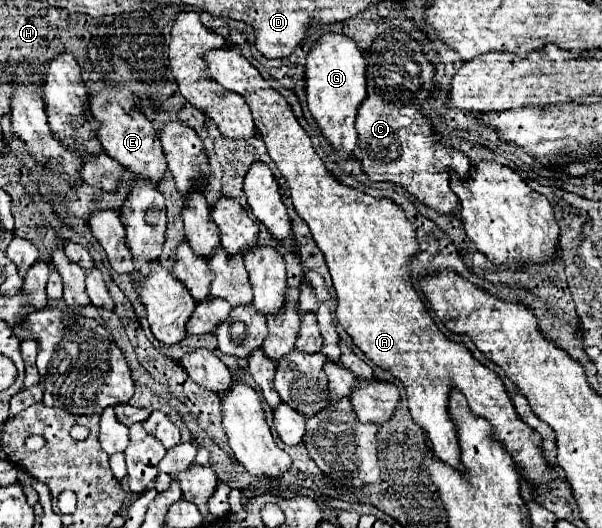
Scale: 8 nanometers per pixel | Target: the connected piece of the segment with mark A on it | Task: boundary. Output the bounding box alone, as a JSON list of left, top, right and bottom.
[205,46,553,490]

